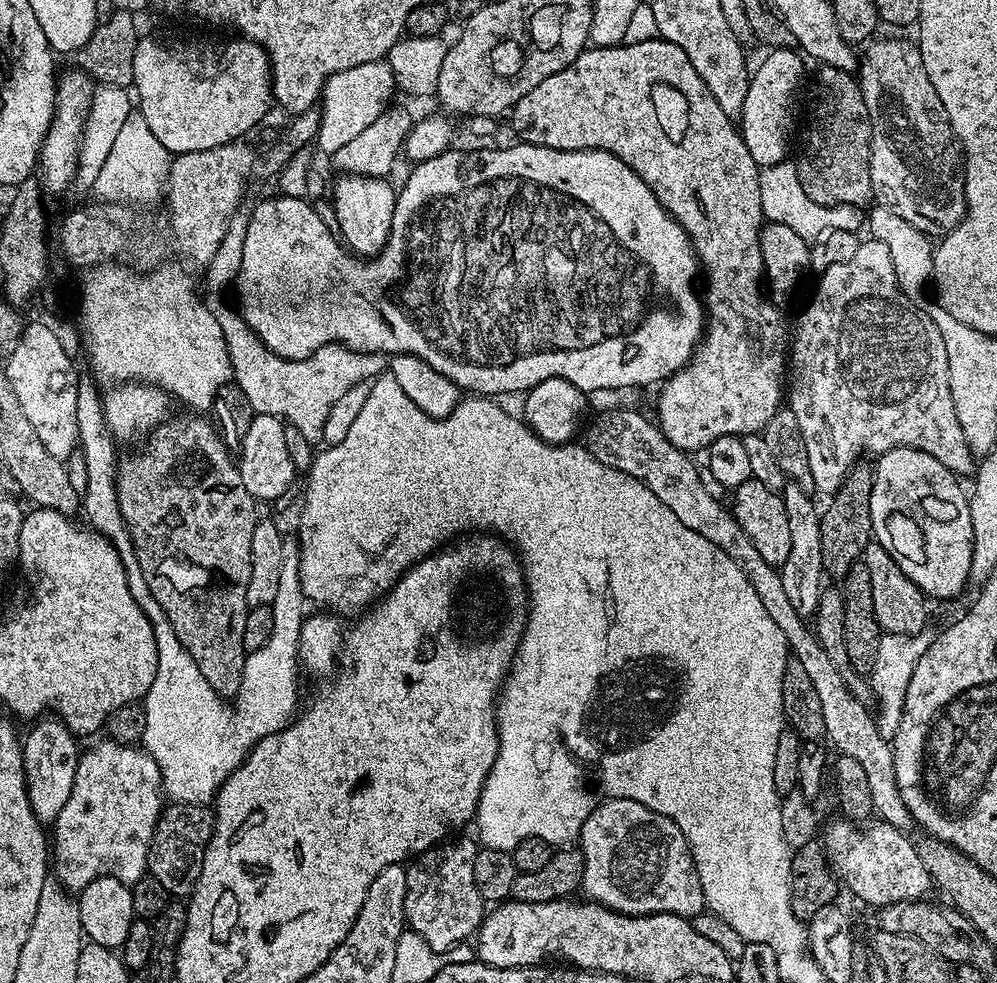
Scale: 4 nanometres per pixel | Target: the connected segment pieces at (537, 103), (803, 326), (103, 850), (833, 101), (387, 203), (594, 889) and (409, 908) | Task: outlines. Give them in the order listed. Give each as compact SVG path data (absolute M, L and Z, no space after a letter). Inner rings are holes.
M655 39L640 40L637 44L625 42L615 48L589 47L581 52L578 58L574 58L574 62L570 62L570 66L558 70L558 74L550 74L550 78L546 78L546 82L538 82L538 86L534 86L534 90L530 90L530 94L526 94L510 109L510 117L512 116L512 128L516 131L515 139L525 144L566 150L569 154L575 154L582 150L598 150L622 158L622 162L626 162L626 166L630 166L630 170L634 170L634 174L638 174L638 178L642 178L642 182L646 182L646 186L650 186L650 190L654 190L654 198L658 198L660 205L683 226L684 233L691 240L692 247L696 250L699 267L702 269L702 303L706 309L706 327L702 333L702 339L696 345L696 351L692 353L688 363L659 385L660 397L656 400L654 420L659 425L662 434L674 447L689 454L696 454L699 448L706 447L705 449L707 449L709 446L715 445L716 440L723 436L743 438L749 434L759 433L767 426L774 414L781 409L780 371L783 368L785 371L786 368L786 336L784 340L784 320L780 317L779 310L776 309L779 307L766 295L766 288L762 283L765 274L762 246L760 245L760 229L764 227L766 221L762 210L762 190L760 189L761 168L756 165L754 158L750 158L750 150L746 150L746 142L740 135L740 129L734 123L733 117L728 116L726 110L722 110L722 106L718 106L718 98L714 98L714 94L710 94L710 90L706 90L706 82L702 82L702 78L698 78L698 70L694 70L694 66L690 66L690 58L686 58L686 50L682 50L669 40Z
M867 238L852 252L849 260L840 260L832 264L820 276L816 284L816 297L804 308L800 321L796 324L796 337L790 340L790 372L792 368L792 389L787 389L786 404L791 408L801 426L803 441L806 442L807 457L810 460L810 473L813 475L813 489L820 491L824 498L830 498L842 486L846 474L861 459L864 452L883 454L895 448L913 448L930 454L930 458L938 458L946 470L950 470L957 478L971 477L974 472L974 453L966 442L966 434L962 432L962 422L958 422L958 410L954 410L954 398L950 390L948 377L948 359L946 358L946 342L942 342L942 334L938 334L938 326L913 304L910 298L898 286L896 270L898 265L890 258L890 250L886 250L886 242L875 238Z
M107 738L101 740L101 744L94 745L89 752L87 749L81 755L76 777L74 778L74 790L70 790L70 798L66 798L66 806L62 806L62 814L58 814L54 825L54 831L56 831L56 840L54 836L54 876L72 894L79 894L86 886L90 886L90 882L94 882L94 878L98 878L99 876L113 876L129 886L137 884L148 872L148 855L150 854L150 846L152 845L152 835L156 829L156 824L160 820L161 811L166 804L166 797L160 783L158 766L154 762L154 758L150 758L143 747L130 744L117 744L116 741Z
M829 64L823 65L819 69L821 72L816 76L816 84L820 89L816 92L816 105L812 108L812 117L808 120L808 133L804 136L804 149L800 152L800 160L795 161L796 173L802 182L802 190L806 190L806 198L811 198L813 202L834 206L835 204L854 204L864 206L867 200L873 199L872 183L870 182L870 138L872 137L872 127L870 126L870 114L866 114L866 102L862 102L862 90L857 77L851 71L843 68L835 68Z
M344 174L339 179L332 188L332 208L336 211L335 227L343 243L355 255L361 258L374 257L384 249L388 241L390 226L394 222L397 189L391 188L387 184L389 181L379 176Z
M630 798L600 801L582 826L578 851L584 855L582 892L589 901L624 916L674 914L693 918L705 911L702 882L682 830L642 802Z
M455 840L441 842L435 848L421 852L414 862L407 865L404 907L407 927L438 952L447 952L465 943L479 929L480 921L486 915L486 901L480 897L474 882L477 841Z

